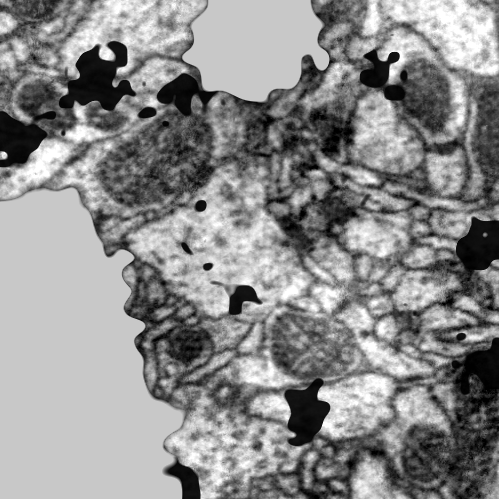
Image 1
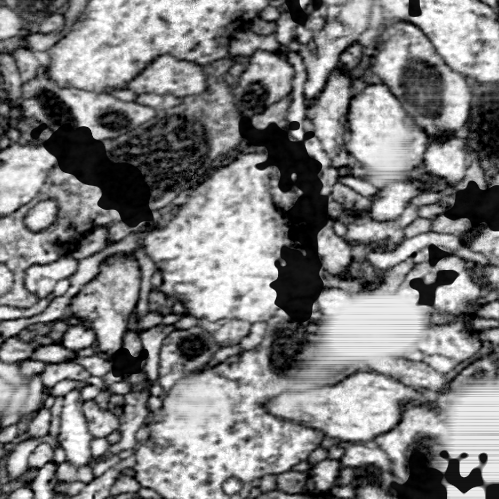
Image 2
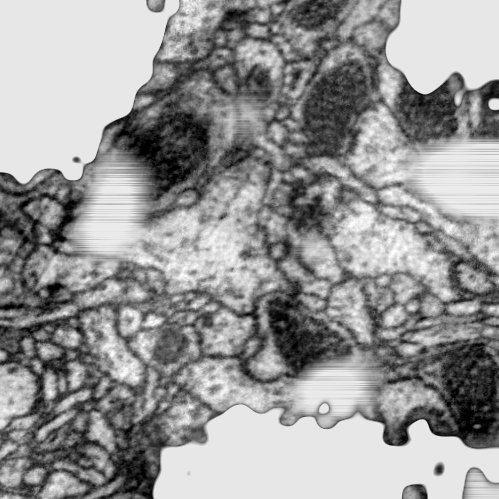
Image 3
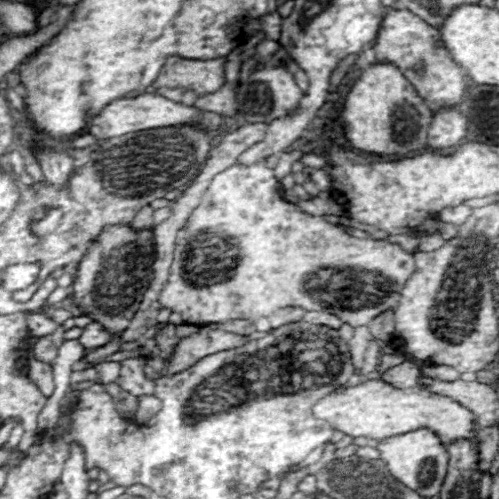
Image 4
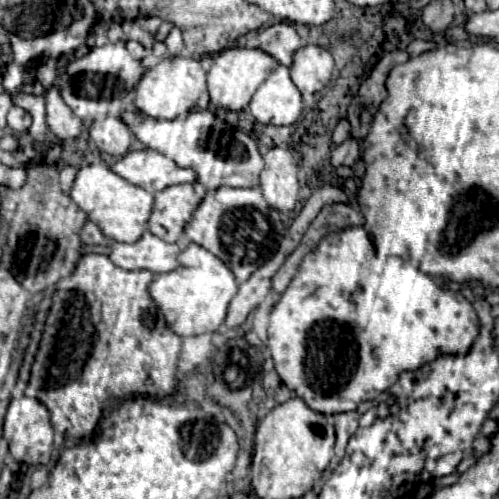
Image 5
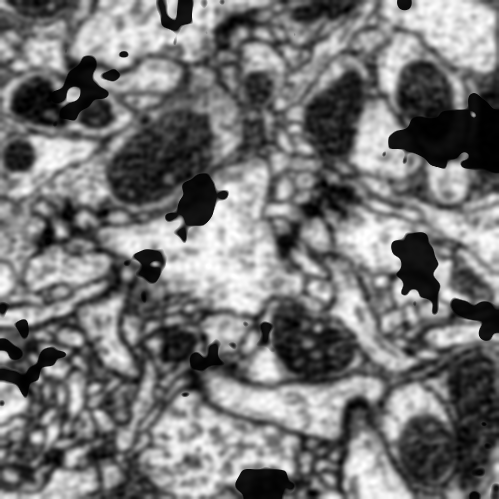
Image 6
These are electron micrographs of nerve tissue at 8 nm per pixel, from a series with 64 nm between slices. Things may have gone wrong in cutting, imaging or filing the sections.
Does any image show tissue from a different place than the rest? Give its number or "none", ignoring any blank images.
5

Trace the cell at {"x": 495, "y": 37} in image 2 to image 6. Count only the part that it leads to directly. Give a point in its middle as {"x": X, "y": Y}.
{"x": 463, "y": 29}

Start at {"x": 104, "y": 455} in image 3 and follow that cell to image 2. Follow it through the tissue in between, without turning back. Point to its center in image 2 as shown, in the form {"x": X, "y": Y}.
{"x": 126, "y": 484}

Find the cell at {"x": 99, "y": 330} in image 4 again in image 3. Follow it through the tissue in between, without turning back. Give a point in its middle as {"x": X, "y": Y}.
{"x": 71, "y": 339}

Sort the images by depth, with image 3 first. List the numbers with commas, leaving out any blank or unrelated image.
3, 6, 1, 2, 4

